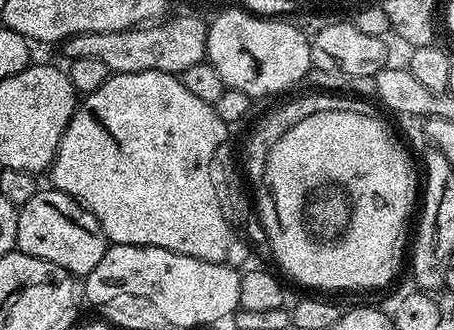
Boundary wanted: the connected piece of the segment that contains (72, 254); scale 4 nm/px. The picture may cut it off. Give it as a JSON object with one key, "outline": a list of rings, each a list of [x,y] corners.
{"outline":[[[55,188],[47,189],[37,189],[34,200],[26,200],[26,204],[19,207],[16,250],[58,264],[77,276],[88,274],[110,245],[104,237],[104,229],[93,214],[70,195]]]}

